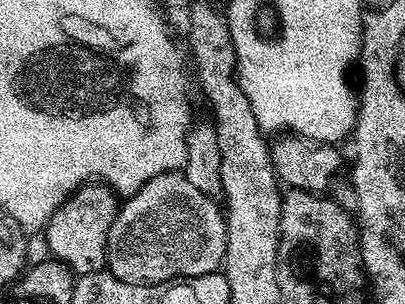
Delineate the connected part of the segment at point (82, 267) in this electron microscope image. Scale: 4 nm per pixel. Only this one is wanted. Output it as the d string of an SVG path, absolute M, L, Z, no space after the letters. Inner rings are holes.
M101 181L82 184L57 207L46 222L46 247L51 256L68 265L75 276L96 273L106 267L106 246L112 221L116 221L119 196Z

